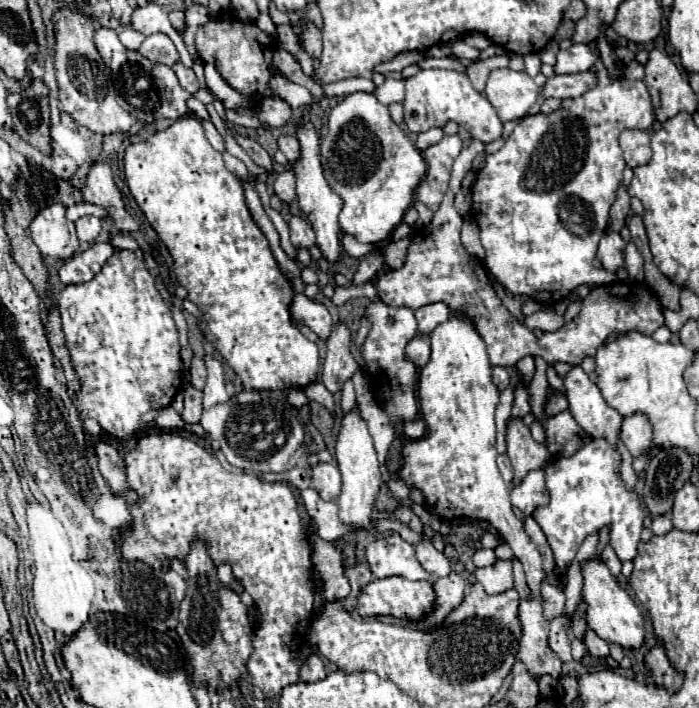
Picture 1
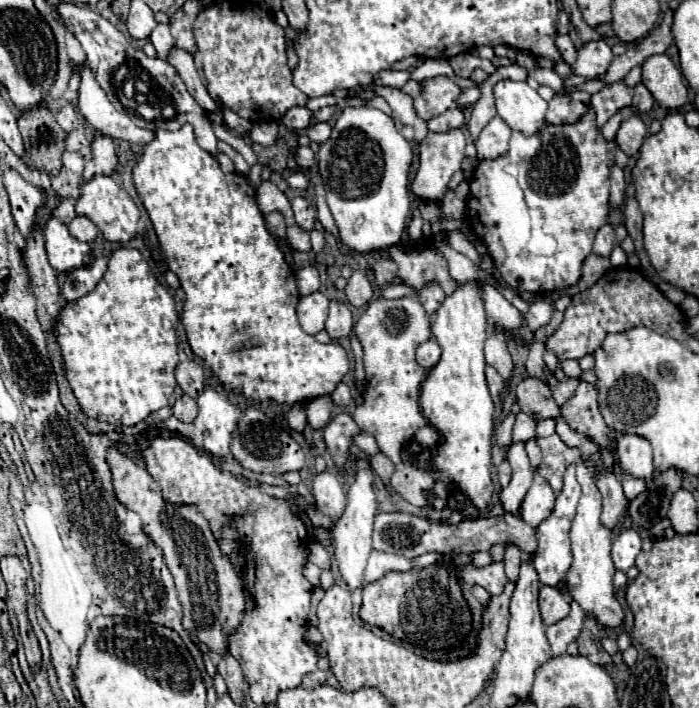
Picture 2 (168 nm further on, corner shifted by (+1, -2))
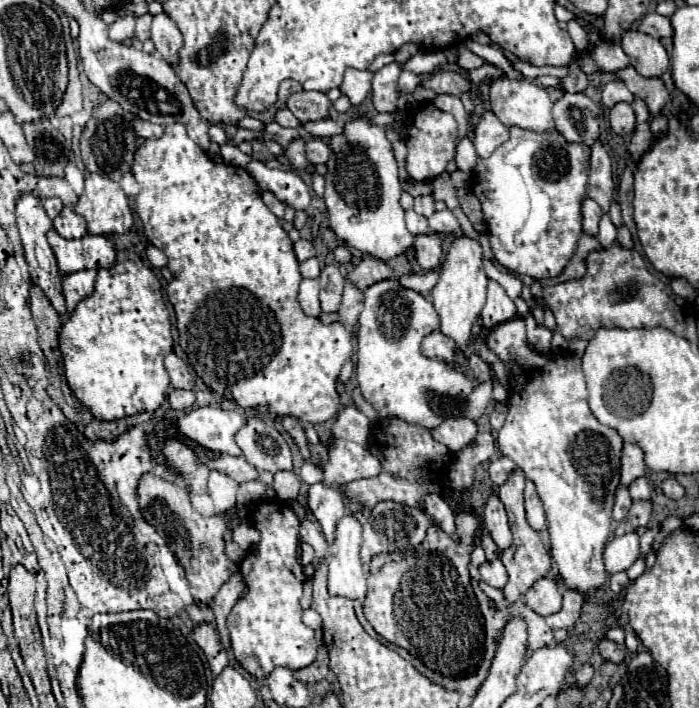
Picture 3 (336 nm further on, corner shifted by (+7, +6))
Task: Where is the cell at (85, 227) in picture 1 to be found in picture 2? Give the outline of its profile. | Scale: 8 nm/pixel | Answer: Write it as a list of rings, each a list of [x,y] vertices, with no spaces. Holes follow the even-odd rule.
[[[75,217],[71,223],[69,223],[69,233],[79,239],[79,241],[85,241],[85,243],[93,243],[93,239],[97,237],[97,227],[93,221],[89,221],[87,217]]]

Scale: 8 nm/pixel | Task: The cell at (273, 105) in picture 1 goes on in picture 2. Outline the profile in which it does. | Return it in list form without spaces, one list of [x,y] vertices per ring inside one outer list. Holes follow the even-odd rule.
[[[293,107],[291,111],[287,111],[287,115],[283,115],[281,123],[291,127],[291,129],[303,129],[309,127],[313,113],[307,107]]]

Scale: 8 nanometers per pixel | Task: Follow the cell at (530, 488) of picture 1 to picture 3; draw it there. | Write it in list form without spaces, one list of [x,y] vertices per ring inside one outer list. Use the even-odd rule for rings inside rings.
[[[527,481],[527,487],[525,487],[525,511],[527,511],[527,523],[529,523],[535,531],[547,529],[545,509],[543,509],[541,497],[539,497],[537,487],[535,487],[533,481]]]

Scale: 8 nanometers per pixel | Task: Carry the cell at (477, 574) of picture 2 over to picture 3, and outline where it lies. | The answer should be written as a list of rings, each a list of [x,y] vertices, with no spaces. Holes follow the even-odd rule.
[[[495,559],[495,561],[487,561],[479,567],[479,573],[481,573],[481,579],[491,585],[491,587],[497,587],[501,589],[505,583],[507,583],[507,571],[501,563],[501,559]]]

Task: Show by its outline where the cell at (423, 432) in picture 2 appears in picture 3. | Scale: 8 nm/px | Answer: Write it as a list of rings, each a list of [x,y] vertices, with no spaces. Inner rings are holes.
[[[459,415],[459,417],[449,417],[447,421],[443,421],[439,427],[431,429],[433,439],[437,439],[439,443],[447,445],[451,451],[459,451],[461,447],[465,447],[467,443],[471,443],[477,435],[477,425],[473,419]]]

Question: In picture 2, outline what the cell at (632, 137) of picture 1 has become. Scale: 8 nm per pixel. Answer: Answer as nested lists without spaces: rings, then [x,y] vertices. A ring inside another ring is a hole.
[[[633,115],[633,117],[629,117],[629,119],[625,119],[625,121],[621,123],[615,141],[617,141],[617,145],[623,149],[625,155],[633,157],[633,155],[639,153],[639,149],[641,149],[645,137],[647,137],[647,127],[645,127],[645,123],[643,123],[639,117]]]

